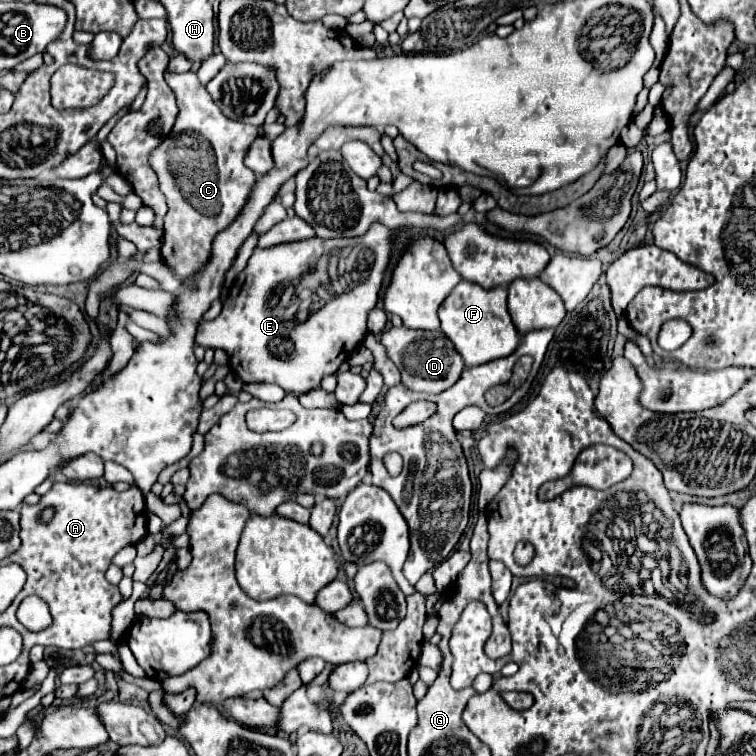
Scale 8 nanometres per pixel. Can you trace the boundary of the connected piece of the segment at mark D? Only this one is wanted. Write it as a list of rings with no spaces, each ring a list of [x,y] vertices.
[[[387,327],[381,335],[381,343],[387,349],[387,357],[401,371],[401,383],[411,391],[441,393],[457,383],[463,371],[463,359],[457,355],[453,343],[441,331],[419,331],[407,327]]]

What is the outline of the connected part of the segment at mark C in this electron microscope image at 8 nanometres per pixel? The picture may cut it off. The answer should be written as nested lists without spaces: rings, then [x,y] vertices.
[[[165,73],[169,87],[177,95],[177,119],[169,133],[169,157],[161,159],[161,145],[151,151],[149,167],[157,173],[159,189],[167,197],[169,211],[165,215],[165,237],[161,257],[177,277],[195,273],[209,259],[209,245],[217,231],[225,229],[241,207],[255,183],[253,171],[243,165],[249,143],[259,135],[257,127],[227,119],[213,103],[211,95],[199,83],[195,73]]]

